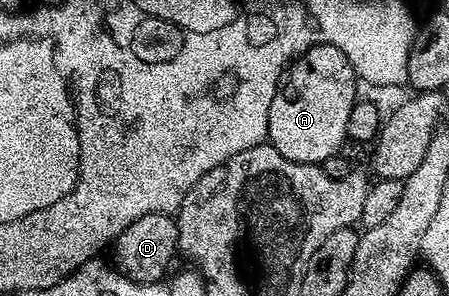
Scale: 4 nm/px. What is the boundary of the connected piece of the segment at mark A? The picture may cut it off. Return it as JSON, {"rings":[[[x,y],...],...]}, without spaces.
{"rings":[[[314,45],[307,53],[294,58],[286,66],[286,72],[278,81],[276,95],[272,95],[272,107],[268,111],[268,131],[266,136],[269,144],[284,155],[284,159],[292,159],[305,165],[321,165],[324,159],[337,157],[342,152],[342,145],[348,140],[348,115],[359,96],[359,78],[356,76],[352,63],[348,63],[348,55],[340,51],[340,47],[331,45]]]}

